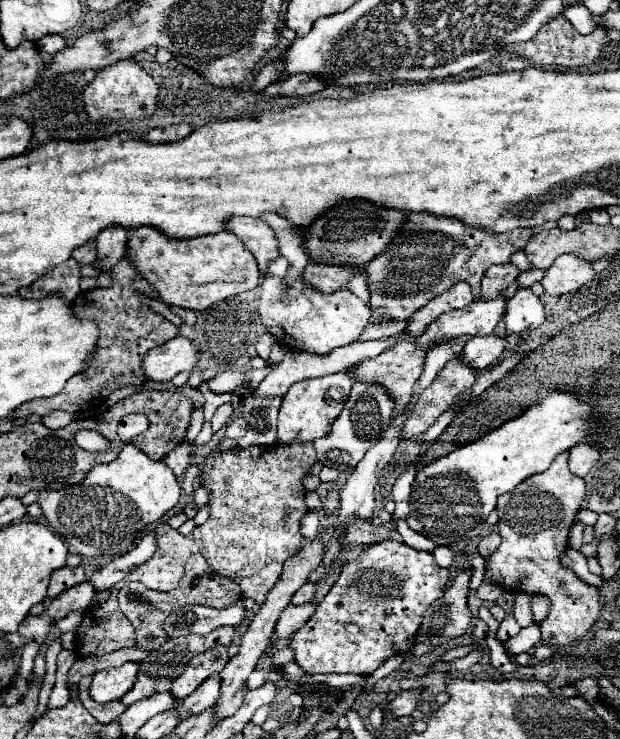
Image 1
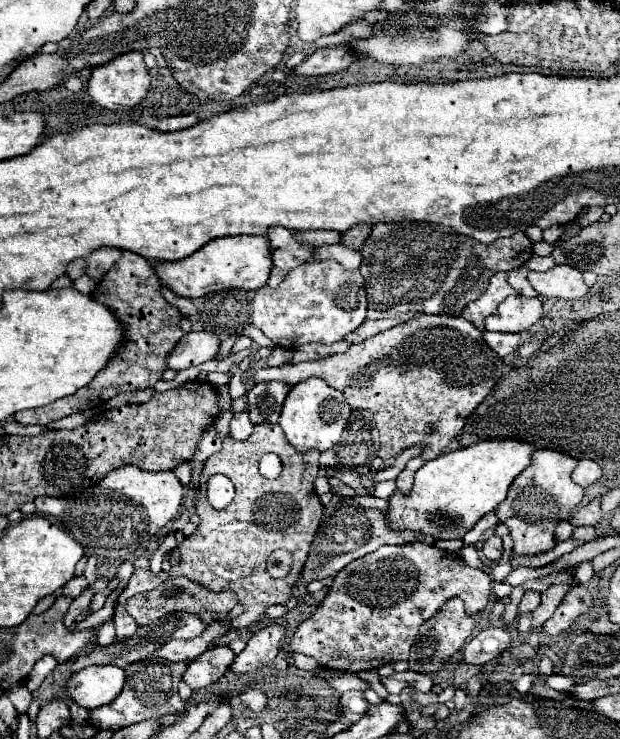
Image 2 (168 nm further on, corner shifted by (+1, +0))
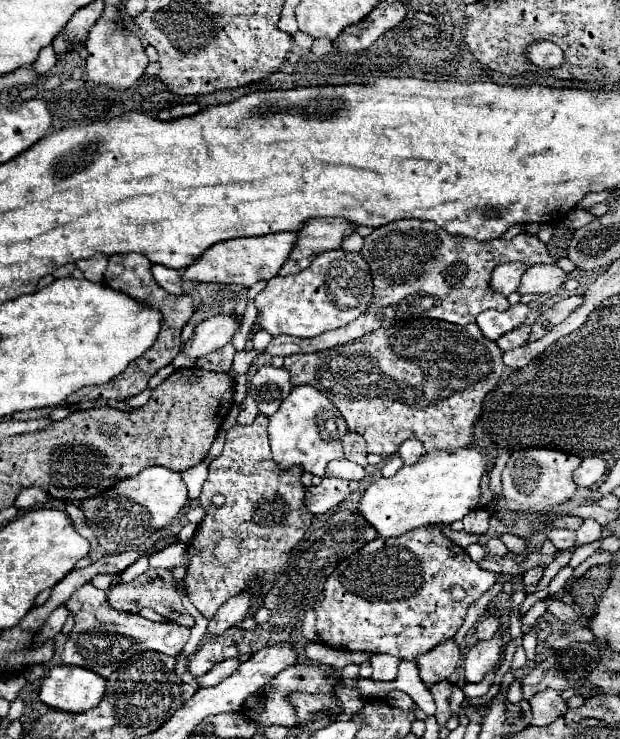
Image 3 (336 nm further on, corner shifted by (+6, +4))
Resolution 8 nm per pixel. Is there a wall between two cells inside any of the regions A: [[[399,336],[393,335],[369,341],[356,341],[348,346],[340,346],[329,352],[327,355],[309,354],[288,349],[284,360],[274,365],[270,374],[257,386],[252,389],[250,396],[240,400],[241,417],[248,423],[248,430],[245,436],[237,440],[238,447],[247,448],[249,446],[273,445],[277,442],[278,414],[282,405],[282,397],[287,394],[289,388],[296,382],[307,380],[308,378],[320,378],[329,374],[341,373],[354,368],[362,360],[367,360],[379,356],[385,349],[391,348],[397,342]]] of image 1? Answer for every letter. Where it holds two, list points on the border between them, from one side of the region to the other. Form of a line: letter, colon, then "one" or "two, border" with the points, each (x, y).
A: two, border (251, 395), (266, 397), (278, 395), (281, 397)

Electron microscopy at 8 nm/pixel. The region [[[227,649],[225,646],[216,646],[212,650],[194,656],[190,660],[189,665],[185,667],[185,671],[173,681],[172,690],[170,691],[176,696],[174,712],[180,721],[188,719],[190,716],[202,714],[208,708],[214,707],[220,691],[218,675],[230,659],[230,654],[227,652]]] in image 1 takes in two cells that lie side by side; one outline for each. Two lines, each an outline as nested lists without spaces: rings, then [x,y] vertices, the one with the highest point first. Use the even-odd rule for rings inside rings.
[[[216,646],[190,660],[185,671],[173,681],[170,691],[176,696],[176,701],[183,700],[185,696],[192,694],[207,678],[219,675],[230,659],[227,649],[225,646]]]
[[[218,675],[207,678],[192,694],[185,696],[183,700],[176,701],[174,712],[180,721],[202,714],[208,708],[214,707],[219,691]]]

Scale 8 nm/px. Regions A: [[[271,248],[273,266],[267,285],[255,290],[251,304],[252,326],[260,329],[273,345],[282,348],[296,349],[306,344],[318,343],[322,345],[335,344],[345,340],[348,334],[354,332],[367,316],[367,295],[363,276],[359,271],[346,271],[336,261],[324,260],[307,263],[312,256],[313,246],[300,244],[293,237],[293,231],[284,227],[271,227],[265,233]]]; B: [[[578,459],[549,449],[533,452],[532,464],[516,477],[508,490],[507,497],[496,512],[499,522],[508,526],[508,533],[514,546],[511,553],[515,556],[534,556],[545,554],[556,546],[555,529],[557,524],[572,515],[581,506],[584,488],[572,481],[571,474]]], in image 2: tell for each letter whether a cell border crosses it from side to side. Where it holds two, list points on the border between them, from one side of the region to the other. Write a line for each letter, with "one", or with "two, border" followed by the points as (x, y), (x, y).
A: two, border (306, 263), (291, 269), (276, 287), (267, 285)
B: one

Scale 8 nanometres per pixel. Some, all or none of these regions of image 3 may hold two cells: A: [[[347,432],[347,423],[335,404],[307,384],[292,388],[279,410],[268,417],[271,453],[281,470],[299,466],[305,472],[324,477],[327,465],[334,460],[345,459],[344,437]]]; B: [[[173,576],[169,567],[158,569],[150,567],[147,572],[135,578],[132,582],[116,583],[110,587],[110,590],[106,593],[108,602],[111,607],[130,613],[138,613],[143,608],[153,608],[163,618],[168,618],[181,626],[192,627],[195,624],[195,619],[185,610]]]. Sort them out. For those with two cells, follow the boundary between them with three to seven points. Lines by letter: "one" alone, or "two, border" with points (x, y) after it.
A: one
B: one

